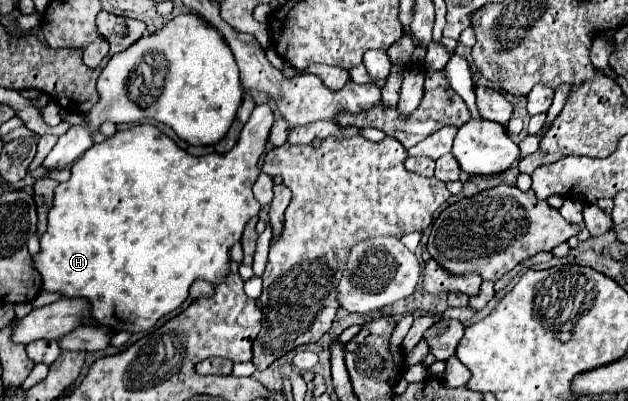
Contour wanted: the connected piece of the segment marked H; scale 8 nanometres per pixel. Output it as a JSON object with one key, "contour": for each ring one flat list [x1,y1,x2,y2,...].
{"contour":[[268,104,256,106,250,114,250,120,244,124,236,146,226,154,212,152,208,156,192,156,186,150,178,148,178,144,170,136,162,134,152,124,136,124,130,130,116,132,114,138,104,140,102,144,94,144,86,154,82,154,72,164,70,180,60,182,54,190,54,206,48,214,48,230,40,238,40,254,34,256,34,264,38,266,38,272,42,276,42,288,48,290,48,292,62,292,68,298,88,298,92,302,92,316,100,324,108,326,112,332,118,332,118,330,142,332,142,330,152,328,162,316,180,308,182,302,188,298,188,288,192,286,194,280,206,278,212,286,224,282,226,276,230,274,230,248,242,238,242,232,244,232,246,224,250,222,250,218,258,216,258,212,260,212,260,204,252,196,252,184,256,182,256,178,260,174,258,160,264,154,266,140,268,140,272,124,274,124,274,114,272,114,270,106]]}

